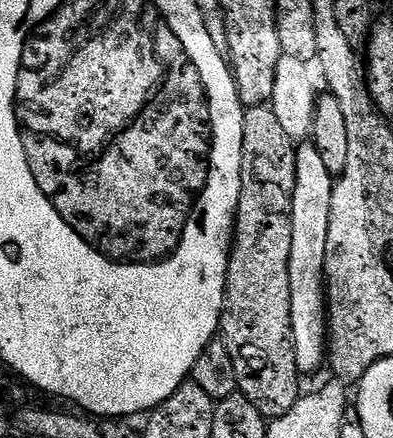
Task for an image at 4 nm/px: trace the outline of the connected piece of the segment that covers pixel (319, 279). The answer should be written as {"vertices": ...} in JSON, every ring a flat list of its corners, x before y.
{"vertices":[[303,143,295,150,295,190,291,196,293,243,289,251,289,288,292,296,292,345,300,374,315,373,324,368,327,352,327,306,325,304,325,243,329,239,329,203,331,173,321,163,314,144]]}

